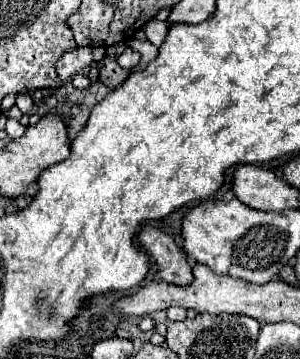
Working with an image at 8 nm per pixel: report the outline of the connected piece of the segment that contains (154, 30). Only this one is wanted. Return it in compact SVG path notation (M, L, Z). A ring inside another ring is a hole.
M149 20L149 22L145 24L147 40L149 40L151 44L155 44L155 46L161 46L163 40L165 40L165 36L167 36L167 32L169 32L169 28L171 28L169 22L153 22L153 20Z

